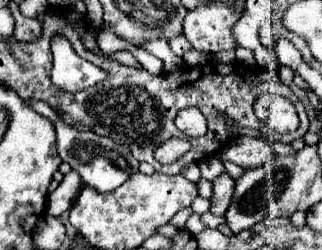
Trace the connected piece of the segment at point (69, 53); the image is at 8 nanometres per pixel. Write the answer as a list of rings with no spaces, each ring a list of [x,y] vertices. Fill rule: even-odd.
[[[52,36],[50,40],[52,54],[54,54],[54,68],[52,68],[52,82],[66,92],[78,92],[88,86],[98,84],[104,76],[110,76],[100,66],[80,58],[66,36]]]

